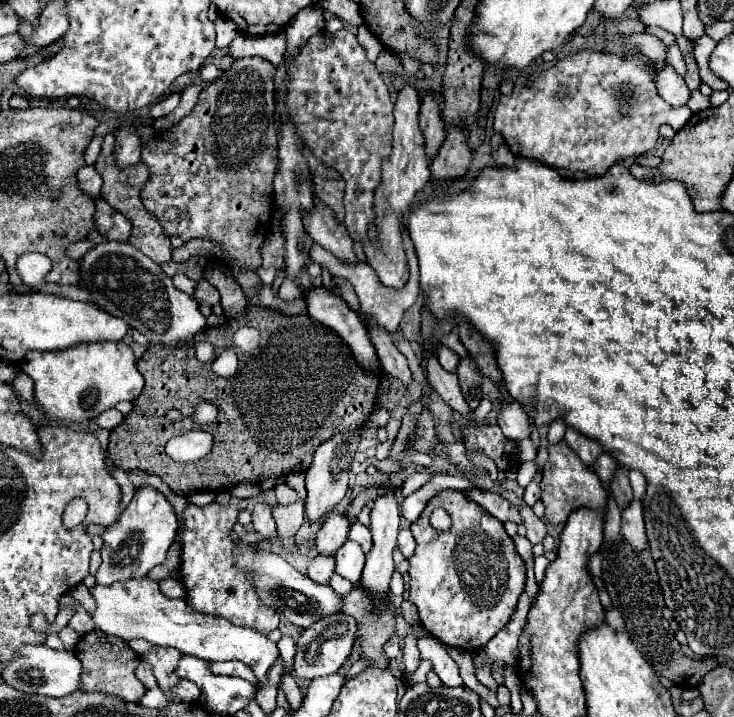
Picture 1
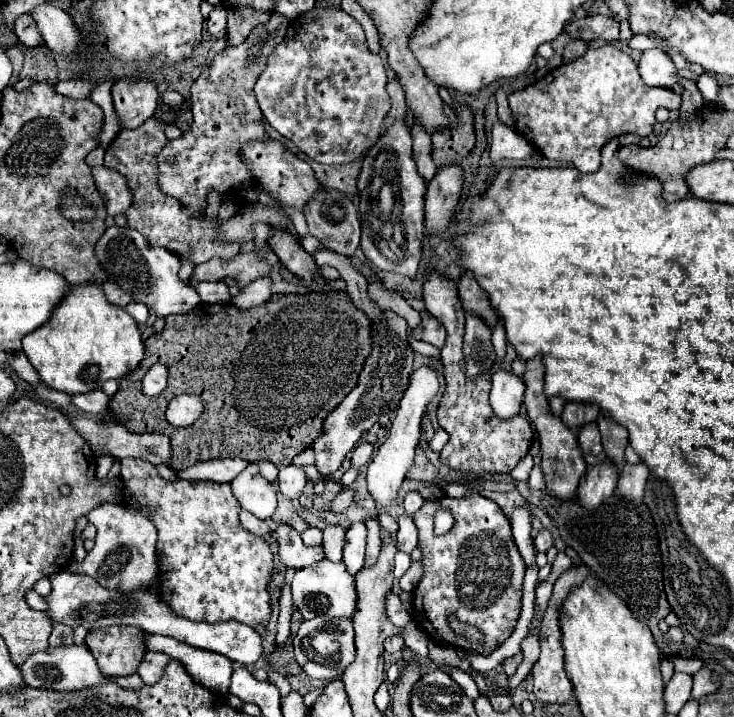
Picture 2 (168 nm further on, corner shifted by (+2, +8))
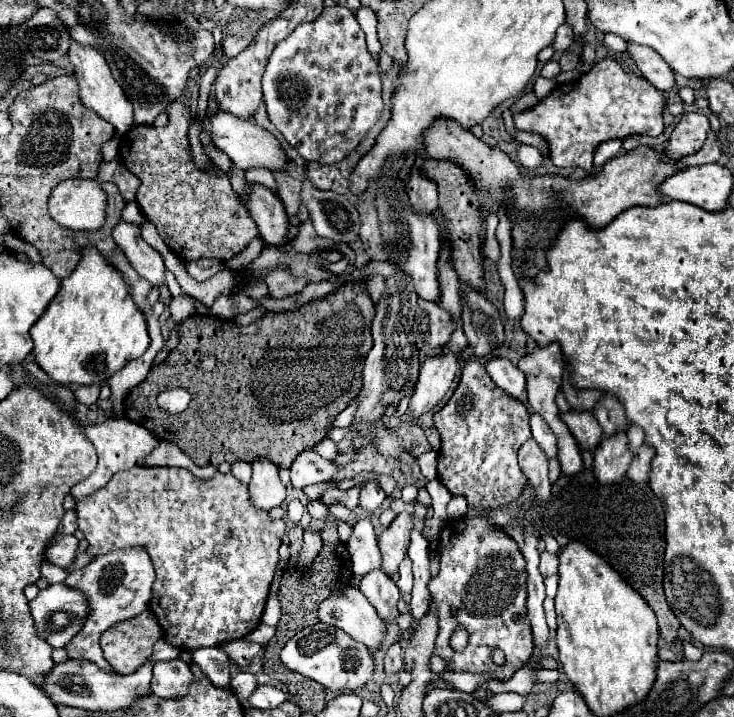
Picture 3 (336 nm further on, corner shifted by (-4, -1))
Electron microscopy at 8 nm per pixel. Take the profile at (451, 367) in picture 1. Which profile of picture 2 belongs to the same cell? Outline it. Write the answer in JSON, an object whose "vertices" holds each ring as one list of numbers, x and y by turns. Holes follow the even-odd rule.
{"vertices":[[421,313,421,325,411,329,413,339,417,341,427,341,435,347,443,347,445,343,445,327,431,315,431,313]]}

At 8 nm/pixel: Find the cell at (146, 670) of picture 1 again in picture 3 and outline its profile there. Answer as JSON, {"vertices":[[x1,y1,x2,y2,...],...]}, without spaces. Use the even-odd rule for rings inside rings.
{"vertices":[[183,660,155,662,151,678,151,694,159,698,179,698,187,694,187,684,193,680,189,664]]}

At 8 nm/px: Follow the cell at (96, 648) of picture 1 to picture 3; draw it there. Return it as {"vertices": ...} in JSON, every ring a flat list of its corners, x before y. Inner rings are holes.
{"vertices":[[145,610,139,616,105,630,101,636,101,648,111,668,117,674,127,676,149,662,153,644,161,636,163,630,159,628,153,612]]}

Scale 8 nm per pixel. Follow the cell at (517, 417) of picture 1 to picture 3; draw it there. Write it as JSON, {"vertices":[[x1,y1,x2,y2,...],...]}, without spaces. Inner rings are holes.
{"vertices":[[493,358,487,362,487,372,493,378,493,382,509,396,513,396,515,400,521,400,525,394,525,376,523,372,513,366,509,360,505,358]]}

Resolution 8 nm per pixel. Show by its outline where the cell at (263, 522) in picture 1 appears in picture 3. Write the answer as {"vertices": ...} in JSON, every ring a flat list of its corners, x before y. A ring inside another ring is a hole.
{"vertices":[[255,460,253,466,253,478,249,482,249,498,251,504,263,512,269,512,271,508,283,506,285,502,285,486,279,480,279,468,271,464,269,460]]}

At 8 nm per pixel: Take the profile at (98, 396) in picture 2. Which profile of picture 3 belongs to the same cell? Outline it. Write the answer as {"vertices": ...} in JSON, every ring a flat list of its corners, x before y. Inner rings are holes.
{"vertices":[[83,386,75,390,75,398,77,402,85,404,85,406,93,406,99,400,99,386]]}

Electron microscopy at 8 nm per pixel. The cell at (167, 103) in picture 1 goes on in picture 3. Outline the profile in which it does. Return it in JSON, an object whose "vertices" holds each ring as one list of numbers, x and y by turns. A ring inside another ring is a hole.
{"vertices":[[171,102,167,106,167,114,169,114,169,124,167,126,163,126,163,128,133,126,131,132,123,134,121,142,119,142,119,158,125,162,127,170,141,180,141,186,137,190,139,208,141,208,143,216,151,224,155,224,163,242,181,260,191,262,191,260,213,258,213,260,227,262,233,256,237,256,239,252,243,252,247,248,247,244,253,238,259,236,257,224,251,220,251,214,247,212,245,204,233,192,229,178,219,168,207,170,207,172,197,170,197,166,193,162,193,156,191,156,189,140,187,140,187,130,189,130,189,124,191,124,189,106,183,104,183,102]]}

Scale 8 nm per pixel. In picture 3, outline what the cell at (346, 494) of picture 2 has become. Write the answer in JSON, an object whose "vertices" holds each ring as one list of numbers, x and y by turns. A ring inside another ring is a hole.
{"vertices":[[375,482,365,484,365,486,361,488,361,492,359,492,359,508,365,510,367,514,371,514,373,510,377,510,377,508,383,504,383,500,385,500,385,492,383,492,383,488,381,488,379,484,375,484]]}

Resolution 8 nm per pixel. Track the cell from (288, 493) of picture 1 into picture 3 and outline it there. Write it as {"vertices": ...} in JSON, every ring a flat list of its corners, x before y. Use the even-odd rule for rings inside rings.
{"vertices":[[307,450,307,452,299,454,291,466,291,484,295,488,303,490,305,486,327,482,327,480,335,478,337,472,339,472,339,468,335,466,335,462,321,458,315,450]]}

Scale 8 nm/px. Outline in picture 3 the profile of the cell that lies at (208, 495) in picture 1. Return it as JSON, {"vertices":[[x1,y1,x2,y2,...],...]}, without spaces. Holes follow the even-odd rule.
{"vertices":[[75,509,66,511,61,526,59,526,58,534,73,535,77,530,77,514],[74,513,74,515,73,515]]}

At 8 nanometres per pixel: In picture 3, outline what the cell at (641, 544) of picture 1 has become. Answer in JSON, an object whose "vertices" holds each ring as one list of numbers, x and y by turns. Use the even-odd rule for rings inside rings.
{"vertices":[[643,444,639,448,637,456,633,458,633,462,631,462,629,470,627,470,627,476,631,480,635,480,635,482,645,482,647,484,649,482,649,472,651,472,651,460,653,460,653,456,655,456,655,450]]}

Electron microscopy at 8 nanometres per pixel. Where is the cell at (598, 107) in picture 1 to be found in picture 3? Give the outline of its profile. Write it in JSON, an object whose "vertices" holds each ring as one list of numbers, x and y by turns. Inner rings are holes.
{"vertices":[[607,56,577,80,559,84,531,110,513,114,513,120,517,130,537,132,547,140,549,158,555,166,591,170,593,152,599,144,635,134,659,136,663,132,665,106,667,98,661,90,647,84,645,78,625,72,615,58]]}

